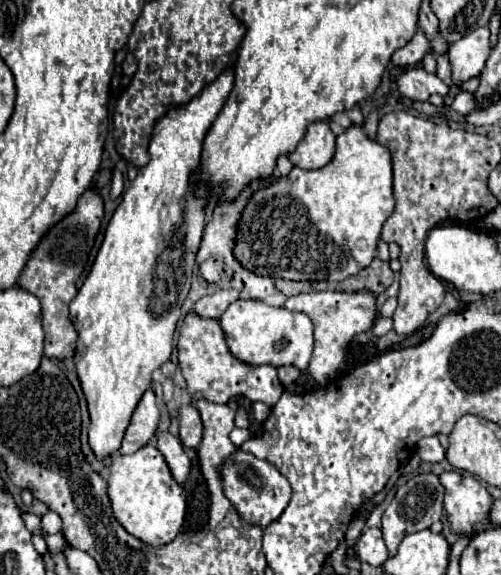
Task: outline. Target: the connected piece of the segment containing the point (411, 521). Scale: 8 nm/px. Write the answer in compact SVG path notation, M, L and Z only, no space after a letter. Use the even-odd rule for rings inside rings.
M432 473L412 475L406 483L402 483L398 487L392 503L386 507L386 511L382 515L382 533L384 533L384 543L388 547L390 557L396 555L396 547L400 545L400 539L404 539L404 535L416 533L416 531L422 531L422 529L430 529L430 525L436 519L440 519L442 499L444 499L444 489L438 483L438 477L432 475Z

